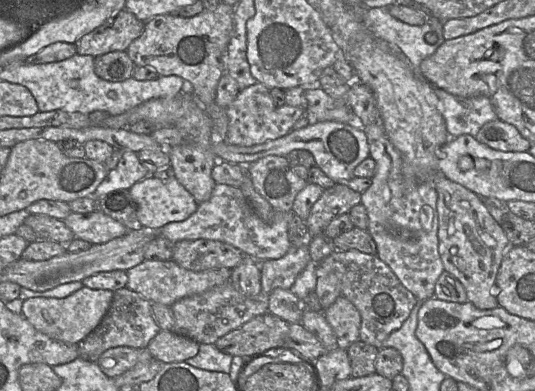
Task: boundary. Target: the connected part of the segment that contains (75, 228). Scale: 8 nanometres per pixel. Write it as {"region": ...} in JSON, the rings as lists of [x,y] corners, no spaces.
{"region":[[[98,209],[88,214],[71,212],[63,222],[76,239],[87,241],[91,245],[106,243],[128,232],[124,225]]]}

